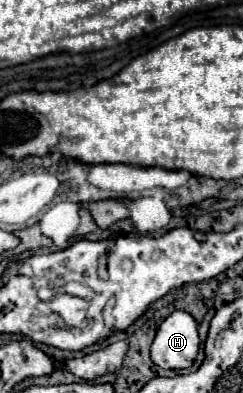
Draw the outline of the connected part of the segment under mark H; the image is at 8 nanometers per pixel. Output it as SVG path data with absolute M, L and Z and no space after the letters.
M188 312L170 314L158 328L152 344L152 362L160 368L190 368L200 348L198 324Z

